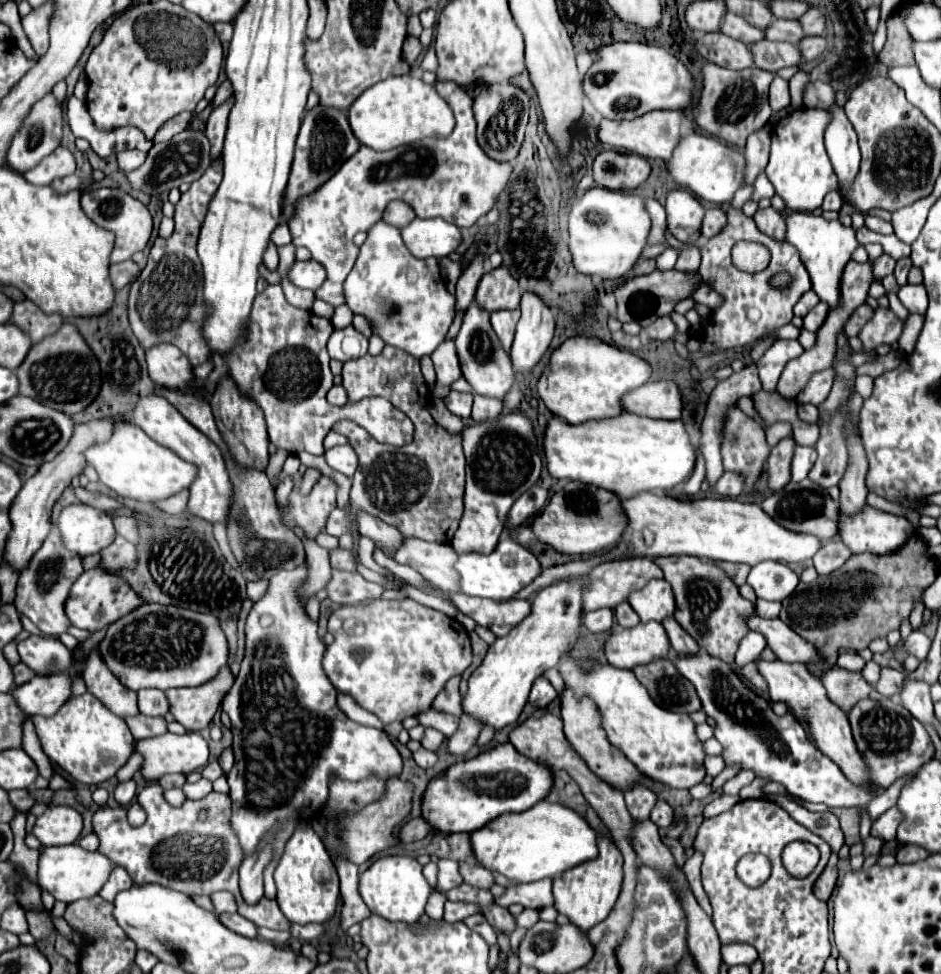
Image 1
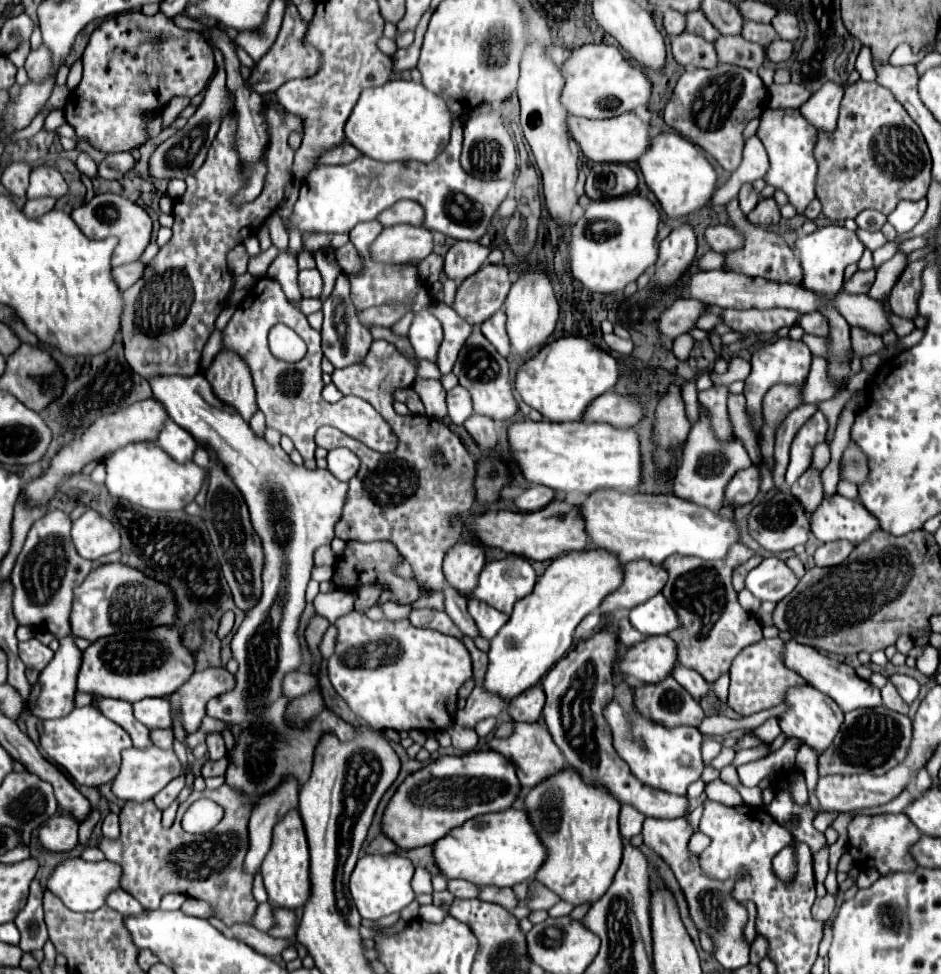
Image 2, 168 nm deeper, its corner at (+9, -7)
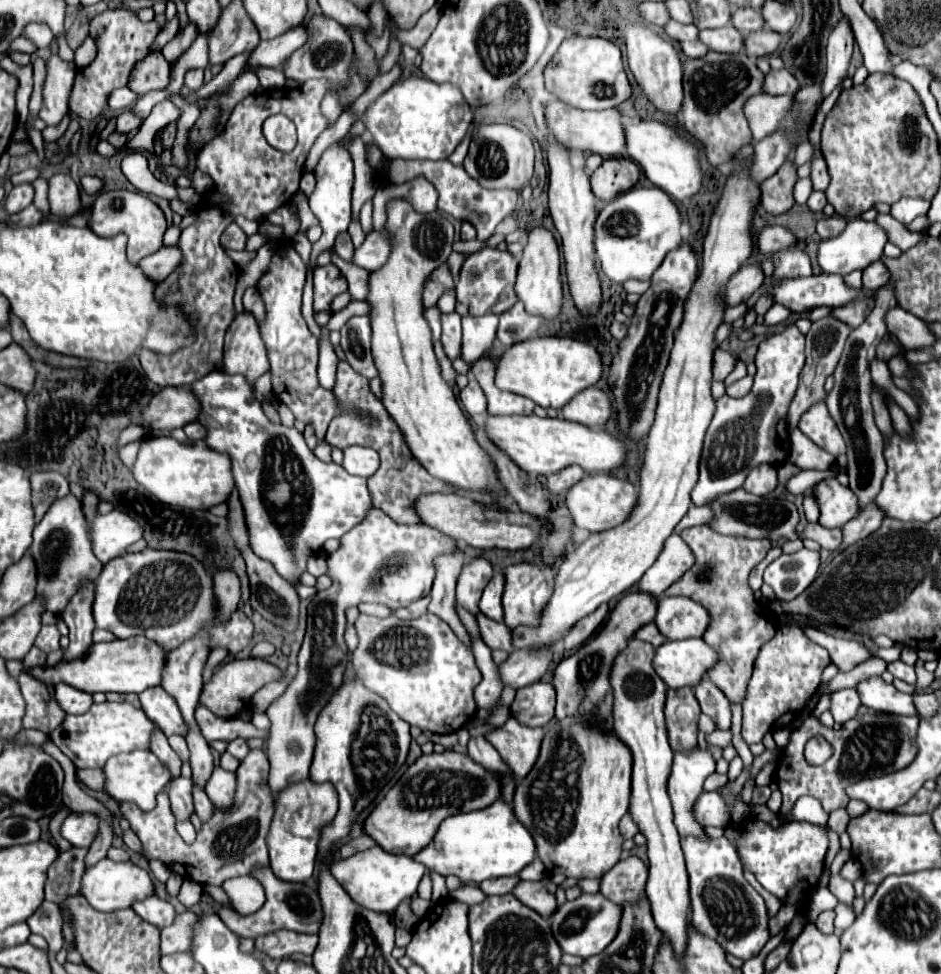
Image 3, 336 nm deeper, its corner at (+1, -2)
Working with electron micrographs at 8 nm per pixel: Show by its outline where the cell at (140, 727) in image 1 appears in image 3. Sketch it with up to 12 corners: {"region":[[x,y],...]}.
{"region":[[168,737],[170,747],[182,761],[188,761],[190,753],[184,737]]}

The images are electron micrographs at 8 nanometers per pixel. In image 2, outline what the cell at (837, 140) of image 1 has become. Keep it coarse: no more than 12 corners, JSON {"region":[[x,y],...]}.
{"region":[[824,84],[800,112],[818,132],[834,134],[842,94]]}

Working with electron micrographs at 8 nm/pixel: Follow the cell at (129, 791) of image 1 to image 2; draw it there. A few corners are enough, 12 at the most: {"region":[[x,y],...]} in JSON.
{"region":[[108,814],[102,822],[102,832],[108,838],[118,838],[118,816]]}

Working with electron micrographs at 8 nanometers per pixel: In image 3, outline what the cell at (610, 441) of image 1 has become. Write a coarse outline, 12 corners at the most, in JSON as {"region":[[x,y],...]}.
{"region":[[488,415],[486,437],[522,471],[620,467],[606,431],[538,415]]}

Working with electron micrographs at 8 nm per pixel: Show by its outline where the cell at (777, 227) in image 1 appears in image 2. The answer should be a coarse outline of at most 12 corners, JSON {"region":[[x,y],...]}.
{"region":[[772,198],[760,200],[748,214],[756,226],[780,222],[778,204]]}

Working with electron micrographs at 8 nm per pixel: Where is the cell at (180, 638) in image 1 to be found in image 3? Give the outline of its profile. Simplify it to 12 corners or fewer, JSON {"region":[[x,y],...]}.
{"region":[[148,639],[92,643],[72,661],[26,669],[44,685],[140,693],[160,685]]}

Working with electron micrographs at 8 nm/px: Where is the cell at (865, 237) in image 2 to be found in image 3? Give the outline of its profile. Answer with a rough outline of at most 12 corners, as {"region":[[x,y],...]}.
{"region":[[878,215],[890,241],[908,251],[924,237],[890,215]]}

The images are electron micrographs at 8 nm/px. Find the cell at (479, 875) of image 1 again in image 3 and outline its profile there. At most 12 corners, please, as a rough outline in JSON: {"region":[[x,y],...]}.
{"region":[[522,881],[514,895],[544,919],[558,909],[544,881]]}

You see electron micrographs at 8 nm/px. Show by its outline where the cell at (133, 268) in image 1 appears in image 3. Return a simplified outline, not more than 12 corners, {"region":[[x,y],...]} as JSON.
{"region":[[176,245],[160,247],[140,269],[152,281],[164,281],[180,265]]}

